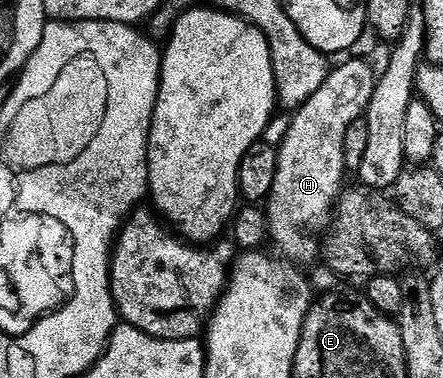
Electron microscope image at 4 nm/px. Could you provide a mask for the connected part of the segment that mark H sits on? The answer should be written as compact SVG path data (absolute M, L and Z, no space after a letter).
M360 58L354 59L353 62L344 62L337 70L335 67L329 73L322 88L318 88L318 92L310 96L306 105L291 115L292 123L284 134L284 143L279 143L278 146L280 152L278 176L274 176L274 188L268 193L266 199L266 213L271 241L273 243L276 241L277 248L292 262L308 262L315 254L317 257L317 239L315 242L308 234L318 233L319 235L334 217L336 204L340 201L340 195L346 186L342 140L346 136L346 128L350 128L354 120L363 118L370 104L370 96L374 96L377 77L377 71L372 71L371 64L363 62Z

